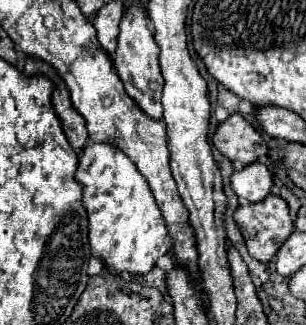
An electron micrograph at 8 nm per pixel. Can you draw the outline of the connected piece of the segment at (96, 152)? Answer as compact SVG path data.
M86 144L84 152L80 156L80 162L78 162L76 180L84 186L82 202L86 206L88 222L90 222L90 236L88 238L90 238L92 254L100 256L112 272L126 270L130 274L148 274L152 270L152 266L156 264L156 260L170 252L170 246L166 246L168 228L162 218L162 212L158 210L158 206L154 202L154 194L152 194L148 182L142 178L142 174L138 174L138 168L116 146Z

